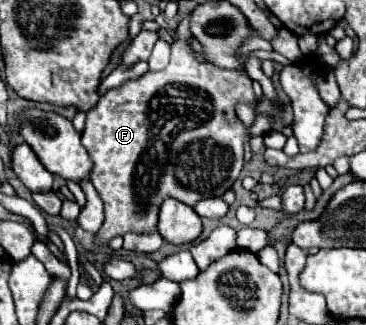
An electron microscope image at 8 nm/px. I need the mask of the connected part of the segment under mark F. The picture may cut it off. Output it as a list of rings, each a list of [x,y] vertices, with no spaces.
[[[182,20],[176,28],[176,42],[172,44],[172,58],[164,70],[150,70],[138,80],[126,80],[118,88],[110,88],[96,108],[86,114],[86,128],[82,134],[82,146],[94,162],[92,184],[104,200],[106,220],[96,234],[98,242],[106,244],[114,236],[128,232],[152,232],[158,222],[158,208],[166,198],[176,198],[188,206],[212,196],[222,196],[238,180],[244,168],[244,126],[234,112],[236,102],[244,102],[254,108],[252,80],[246,72],[234,72],[218,68],[210,62],[200,64],[190,52],[190,20]]]

